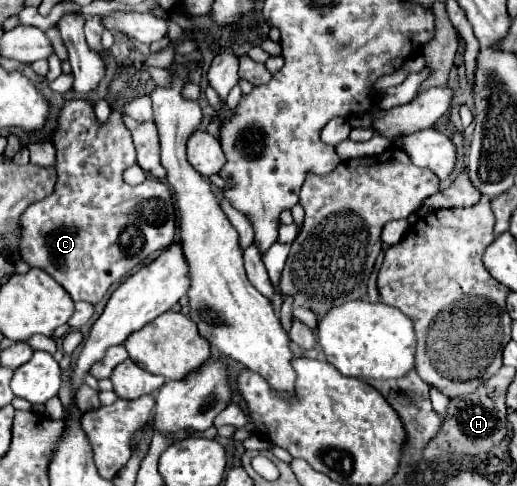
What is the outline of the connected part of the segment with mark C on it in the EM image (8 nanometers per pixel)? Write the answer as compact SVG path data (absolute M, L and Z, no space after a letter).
M70 100L70 102L64 104L58 122L60 122L60 126L58 126L58 132L54 134L56 170L58 170L56 192L50 194L48 198L44 198L44 200L32 204L32 206L26 208L26 212L22 214L22 218L20 218L20 258L22 258L28 266L36 266L36 268L46 270L46 272L72 296L74 302L86 300L86 302L90 302L90 304L98 304L98 302L102 300L102 296L108 292L108 288L110 288L114 282L120 282L132 268L136 268L138 264L142 264L152 252L164 250L164 248L168 248L168 246L172 244L174 234L176 234L176 208L174 208L174 202L172 202L172 192L170 192L170 188L168 188L164 182L146 180L144 184L132 188L132 186L128 186L128 184L122 180L122 170L136 163L136 150L131 133L128 132L128 128L124 126L122 114L120 114L118 110L112 110L112 116L110 116L110 120L108 120L104 126L98 126L96 116L94 116L94 110L92 110L92 104L90 104L88 100Z

